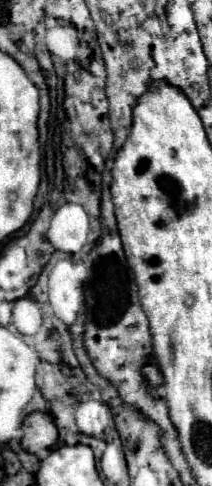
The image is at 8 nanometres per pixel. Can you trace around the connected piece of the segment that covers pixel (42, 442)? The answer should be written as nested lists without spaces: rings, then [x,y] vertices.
[[[46,413],[28,415],[28,419],[24,423],[24,433],[26,435],[22,439],[22,447],[28,453],[38,453],[40,449],[50,449],[58,441],[58,429],[56,429],[52,417],[48,419]]]

